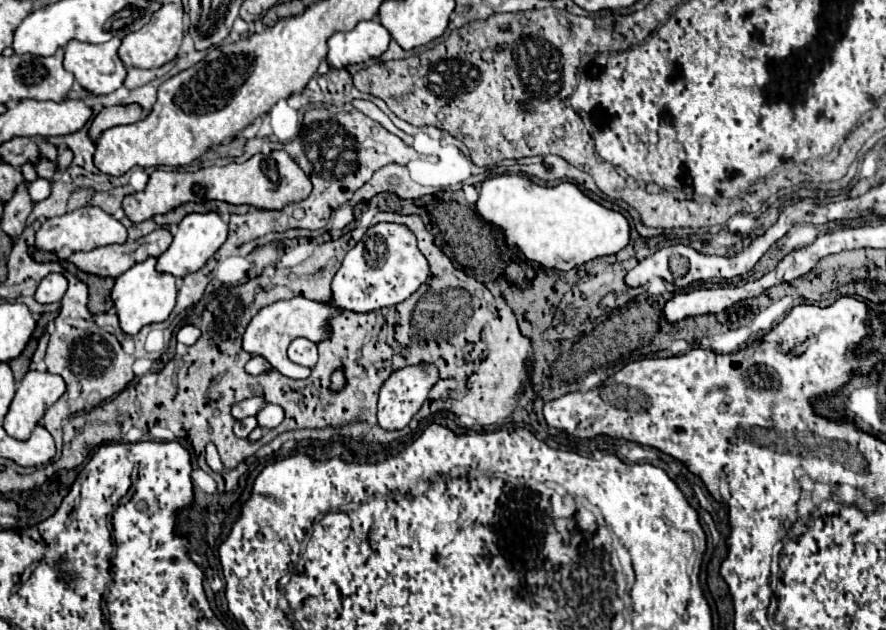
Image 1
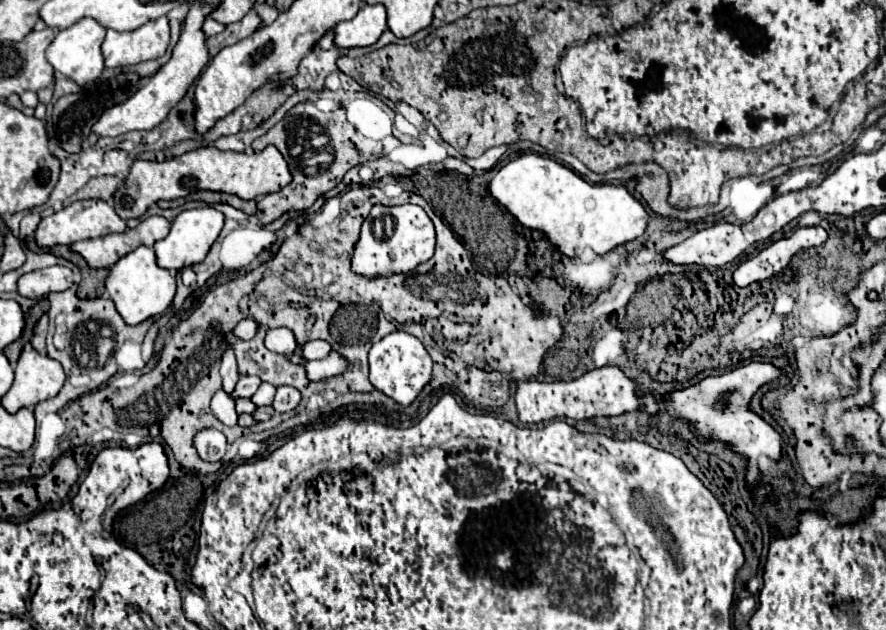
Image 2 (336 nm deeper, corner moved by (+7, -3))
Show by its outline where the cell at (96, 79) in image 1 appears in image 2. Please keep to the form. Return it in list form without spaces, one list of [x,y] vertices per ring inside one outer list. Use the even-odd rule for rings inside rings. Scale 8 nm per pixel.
[[[92,17],[80,19],[72,27],[58,31],[56,39],[50,43],[50,47],[46,51],[46,59],[54,67],[54,71],[70,77],[74,83],[84,87],[84,85],[88,85],[92,81],[98,81],[102,77],[104,57],[102,57],[100,45],[102,45],[104,37],[106,37],[106,29],[98,21],[94,21]]]

